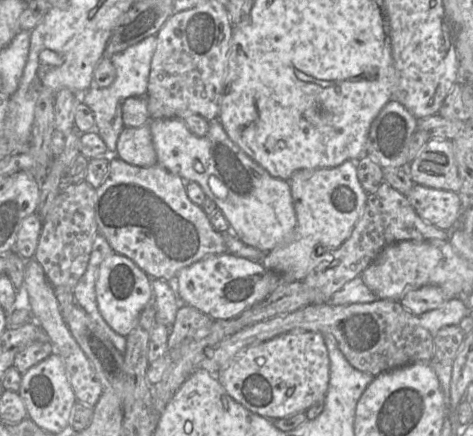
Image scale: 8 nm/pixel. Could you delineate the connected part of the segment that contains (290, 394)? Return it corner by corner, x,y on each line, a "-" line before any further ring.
311,331
289,332
268,341
252,345
242,351
217,376
219,383
236,402
249,411
267,419
280,419
305,412
320,400
324,400
329,383
330,362
324,337

